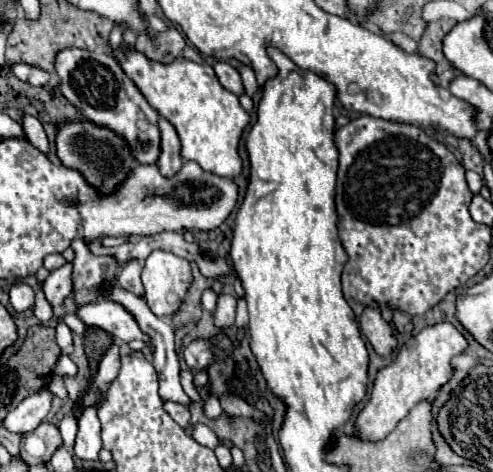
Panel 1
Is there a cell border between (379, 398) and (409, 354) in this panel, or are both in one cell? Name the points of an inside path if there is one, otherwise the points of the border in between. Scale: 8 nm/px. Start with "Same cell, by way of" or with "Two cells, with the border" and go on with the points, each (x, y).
Same cell, by way of (388, 377)

